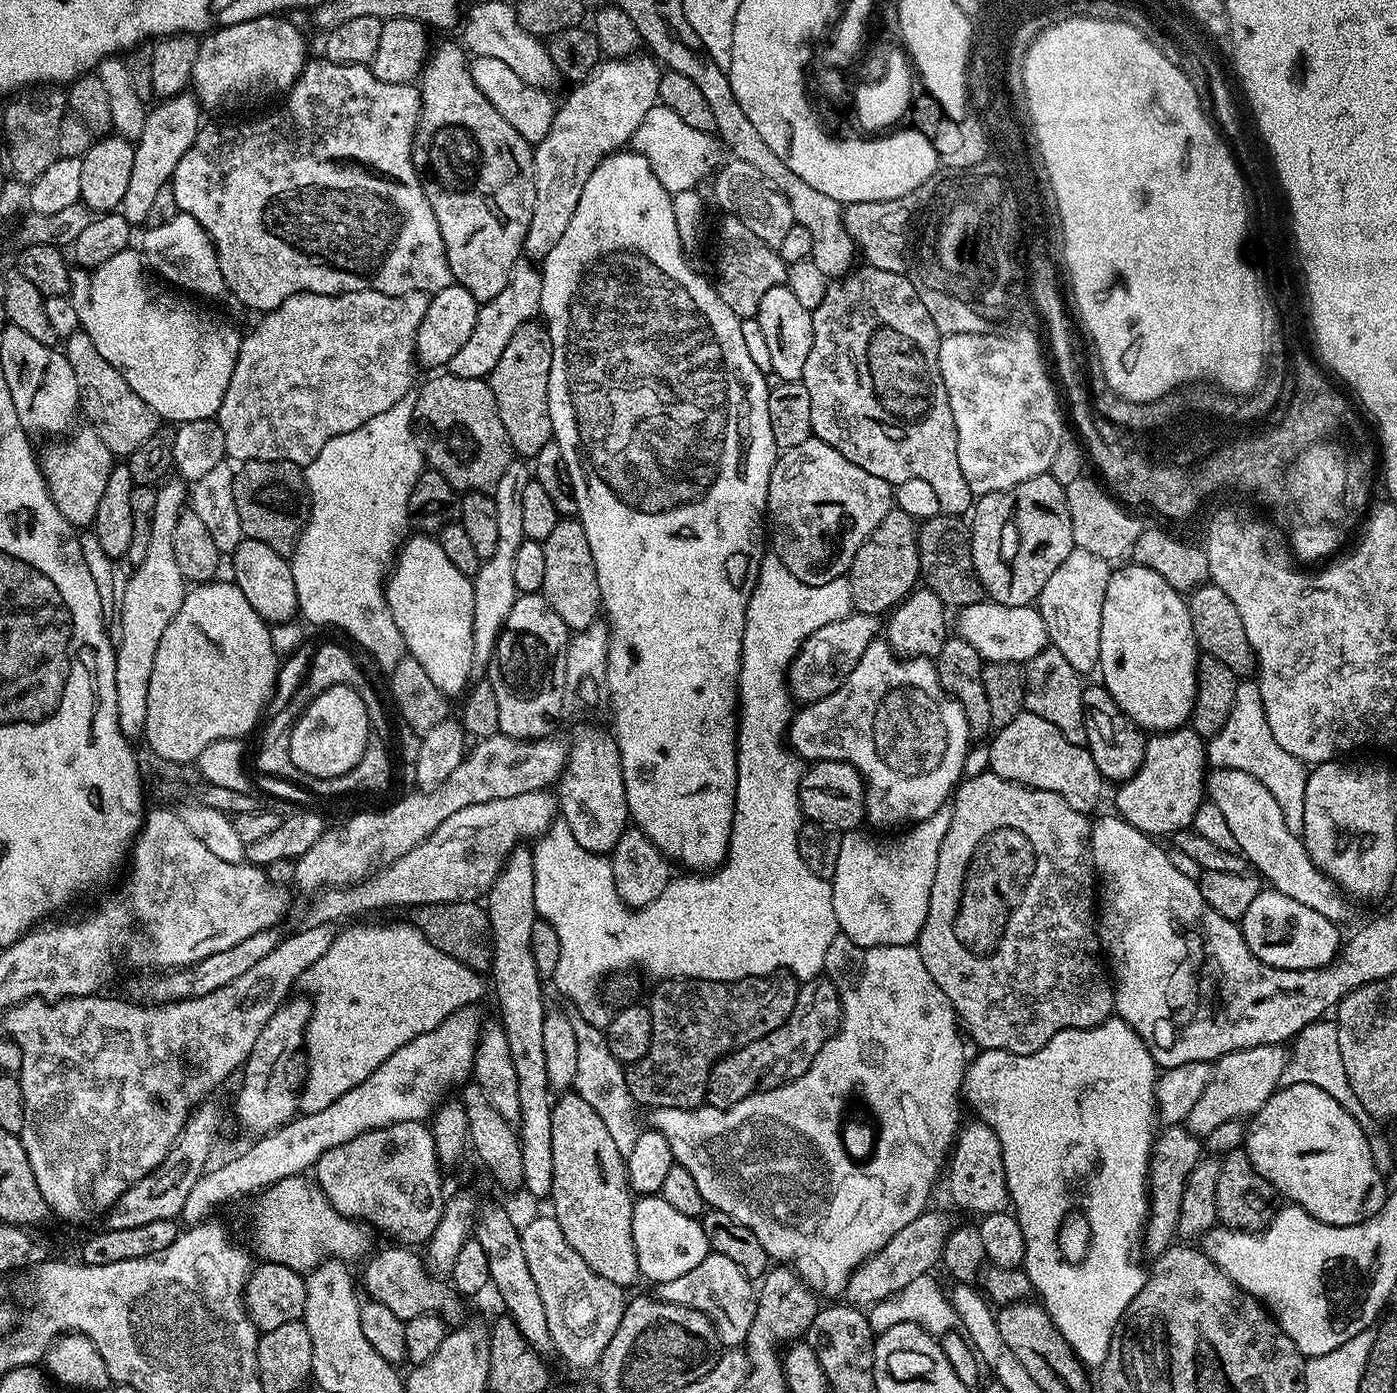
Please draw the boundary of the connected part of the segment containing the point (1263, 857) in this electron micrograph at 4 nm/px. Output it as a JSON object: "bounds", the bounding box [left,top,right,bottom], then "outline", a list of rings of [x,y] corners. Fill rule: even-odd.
{"bounds":[1206,767,1349,922],"outline":[[[1213,767],[1206,776],[1206,796],[1226,817],[1240,855],[1251,867],[1253,864],[1257,868],[1253,869],[1267,883],[1268,880],[1272,883],[1269,885],[1275,891],[1286,894],[1286,898],[1294,898],[1294,902],[1302,902],[1302,906],[1310,906],[1310,910],[1318,910],[1322,918],[1337,922],[1347,918],[1349,901],[1335,882],[1318,866],[1314,866],[1304,849],[1303,839],[1292,832],[1290,826],[1286,826],[1282,810],[1278,807],[1278,802],[1274,802],[1274,794],[1270,794],[1270,790],[1266,790],[1258,778],[1246,774],[1244,770]]]}

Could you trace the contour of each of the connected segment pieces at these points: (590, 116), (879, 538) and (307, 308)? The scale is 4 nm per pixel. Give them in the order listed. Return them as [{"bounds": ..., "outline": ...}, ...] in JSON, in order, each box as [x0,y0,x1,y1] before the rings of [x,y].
[{"bounds":[523,54,661,262],"outline":[[[637,54],[622,60],[605,59],[596,71],[586,79],[579,81],[576,88],[564,100],[560,109],[555,109],[550,120],[547,134],[540,137],[532,153],[534,162],[534,214],[530,218],[530,230],[526,230],[523,255],[532,262],[542,262],[558,246],[562,234],[566,234],[566,226],[570,226],[570,218],[574,218],[574,209],[582,198],[582,190],[588,185],[590,174],[603,160],[609,159],[612,153],[623,149],[631,141],[638,130],[642,118],[650,114],[650,110],[660,99],[658,82],[661,65],[651,55]]]},{"bounds":[846,506,920,616],"outline":[[[893,506],[878,522],[876,529],[862,542],[854,562],[846,573],[852,595],[852,607],[871,616],[891,613],[892,609],[917,587],[920,580],[920,559],[916,534],[918,522],[906,510]]]},{"bounds":[214,288,429,466],"outline":[[[369,288],[336,296],[299,292],[273,312],[263,313],[260,325],[241,339],[236,372],[230,374],[230,386],[226,386],[222,406],[214,417],[222,426],[222,438],[226,438],[225,457],[232,462],[285,460],[307,466],[330,438],[358,430],[409,395],[417,383],[416,335],[429,299],[427,292],[391,296]]]}]

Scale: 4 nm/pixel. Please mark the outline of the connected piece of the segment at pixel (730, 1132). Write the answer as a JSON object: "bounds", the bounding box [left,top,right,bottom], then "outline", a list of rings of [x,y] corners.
{"bounds":[650,934,966,1298],"outline":[[[838,934],[834,938],[834,942],[830,942],[830,950],[826,950],[824,972],[829,980],[838,982],[836,989],[840,995],[840,1014],[842,1019],[840,1022],[840,1029],[824,1043],[822,1050],[818,1050],[814,1062],[810,1062],[810,1066],[804,1074],[796,1077],[794,1080],[789,1080],[778,1085],[777,1088],[771,1088],[768,1092],[755,1092],[754,1094],[750,1094],[746,1098],[742,1098],[736,1104],[730,1105],[729,1108],[713,1108],[711,1106],[701,1106],[699,1108],[657,1108],[651,1113],[652,1120],[650,1120],[650,1124],[651,1127],[662,1134],[662,1138],[666,1138],[666,1142],[670,1142],[673,1161],[683,1166],[686,1170],[690,1170],[690,1174],[694,1178],[694,1182],[698,1185],[698,1190],[702,1193],[702,1198],[708,1208],[722,1210],[722,1214],[730,1214],[730,1218],[734,1218],[734,1222],[742,1222],[742,1226],[746,1226],[746,1230],[750,1230],[754,1234],[754,1238],[758,1238],[758,1242],[762,1242],[766,1254],[773,1261],[792,1262],[788,1260],[796,1260],[796,1264],[794,1263],[794,1270],[813,1292],[819,1294],[821,1297],[832,1296],[828,1298],[836,1298],[839,1297],[836,1296],[839,1292],[841,1295],[841,1293],[847,1289],[848,1280],[851,1278],[853,1270],[855,1270],[863,1260],[868,1260],[874,1253],[880,1252],[882,1246],[886,1246],[886,1242],[890,1242],[890,1238],[894,1238],[894,1234],[898,1234],[898,1230],[902,1230],[902,1226],[910,1226],[910,1222],[914,1222],[914,1218],[918,1218],[929,1207],[928,1199],[931,1198],[932,1187],[936,1184],[936,1175],[939,1174],[940,1167],[942,1167],[941,1172],[945,1167],[946,1161],[950,1156],[950,1149],[953,1147],[954,1141],[958,1136],[958,1129],[961,1127],[960,1104],[962,1108],[962,1085],[964,1083],[964,1074],[966,1071],[966,1056],[964,1060],[965,1041],[962,1039],[962,1032],[958,1027],[956,1011],[950,1006],[946,994],[942,994],[942,990],[938,990],[938,982],[934,982],[934,978],[930,978],[930,970],[926,970],[926,966],[922,962],[922,954],[920,953],[919,947],[907,944],[906,946],[863,948],[855,944],[850,937]]]}

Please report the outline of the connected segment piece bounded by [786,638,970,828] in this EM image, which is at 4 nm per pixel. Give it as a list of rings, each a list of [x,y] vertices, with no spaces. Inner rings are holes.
[[[878,638],[874,642],[870,642],[870,646],[866,646],[866,654],[862,654],[862,658],[858,658],[858,666],[854,666],[854,670],[850,670],[850,674],[842,682],[842,686],[838,686],[838,690],[834,690],[834,694],[830,694],[813,704],[801,707],[793,715],[792,722],[789,724],[786,733],[786,740],[791,751],[799,756],[801,761],[837,760],[838,762],[846,762],[858,769],[860,778],[864,781],[864,815],[867,823],[869,825],[872,823],[876,828],[892,828],[895,824],[908,826],[917,820],[930,818],[939,808],[945,807],[949,803],[954,789],[965,775],[963,762],[970,749],[966,714],[962,710],[962,706],[954,697],[949,696],[948,691],[942,686],[935,659],[927,656],[901,658],[893,652],[887,639],[884,638]]]

